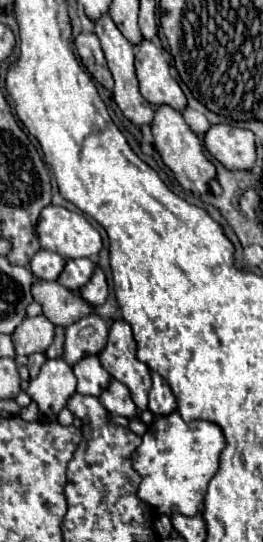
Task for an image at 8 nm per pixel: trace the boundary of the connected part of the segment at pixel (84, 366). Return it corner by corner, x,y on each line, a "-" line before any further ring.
86,355
82,357
74,367
74,375
78,379
78,387
76,391
82,395
100,395
102,389
108,387
110,375
108,371
100,365
96,355

